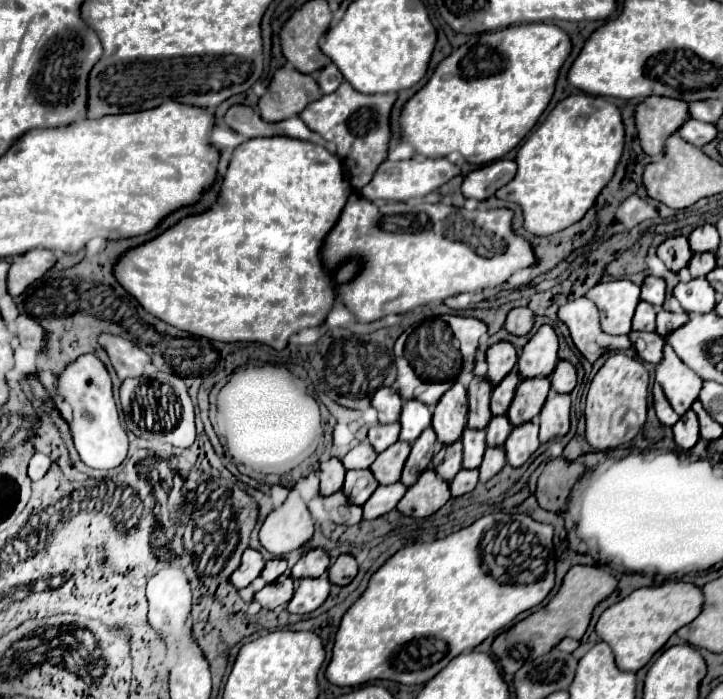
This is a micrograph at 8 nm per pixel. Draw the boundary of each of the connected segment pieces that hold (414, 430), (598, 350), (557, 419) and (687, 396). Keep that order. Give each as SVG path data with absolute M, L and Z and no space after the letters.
M405 401L401 413L401 441L413 443L431 425L431 409L419 401Z
M587 297L575 299L559 309L559 319L569 327L571 339L579 353L595 363L607 349L617 351L617 349L631 349L633 343L631 339L625 337L615 337L607 335L601 325L599 325L599 309L595 307L593 301Z
M549 393L539 421L541 421L541 433L539 439L543 443L555 439L555 437L563 437L569 433L571 427L571 397L569 395L561 395L561 393Z
M665 347L665 359L657 367L657 383L663 387L671 407L675 413L685 415L691 405L699 399L699 391L703 387L703 379L695 375L671 347Z

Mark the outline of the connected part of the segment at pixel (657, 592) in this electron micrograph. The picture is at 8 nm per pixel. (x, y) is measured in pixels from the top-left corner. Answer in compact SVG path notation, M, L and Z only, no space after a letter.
M673 581L659 587L643 587L621 599L617 605L609 607L601 615L597 623L597 635L601 641L611 645L611 649L615 651L617 667L621 671L637 673L653 659L659 649L665 647L669 637L675 635L679 627L685 627L687 623L697 619L699 611L703 611L703 591L693 583Z

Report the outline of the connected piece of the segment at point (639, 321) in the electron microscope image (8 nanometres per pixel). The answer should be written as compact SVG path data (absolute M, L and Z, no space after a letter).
M641 301L633 317L633 331L655 331L655 315L657 315L657 309Z

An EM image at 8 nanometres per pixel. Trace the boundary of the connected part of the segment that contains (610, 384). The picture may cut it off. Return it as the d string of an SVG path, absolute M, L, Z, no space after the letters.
M625 353L611 355L591 381L587 393L585 437L589 445L595 451L607 451L639 435L647 421L647 395L649 395L649 371L645 369L645 363L635 357L627 357Z

